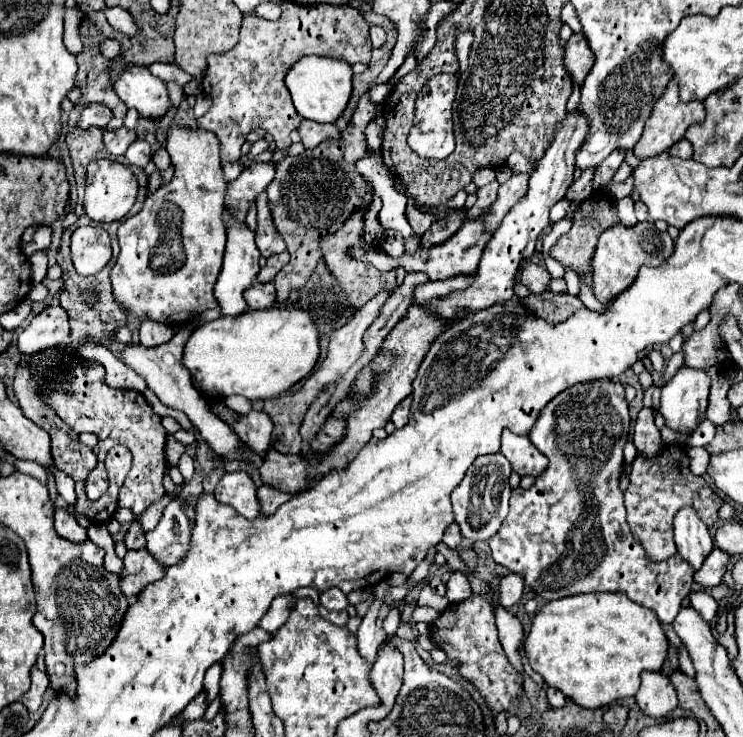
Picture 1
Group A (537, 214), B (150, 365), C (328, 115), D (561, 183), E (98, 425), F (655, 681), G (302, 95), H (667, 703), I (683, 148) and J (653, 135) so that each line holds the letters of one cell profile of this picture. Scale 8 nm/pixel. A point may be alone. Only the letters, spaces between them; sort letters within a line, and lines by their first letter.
A D
B
C G
E
F H
I
J

